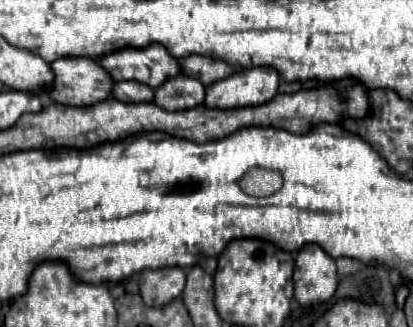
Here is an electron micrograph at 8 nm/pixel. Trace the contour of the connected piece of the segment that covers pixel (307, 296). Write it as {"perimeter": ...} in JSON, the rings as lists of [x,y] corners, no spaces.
{"perimeter":[[[304,245],[296,257],[294,267],[294,299],[308,307],[312,303],[328,301],[336,291],[334,259],[318,245]]]}

